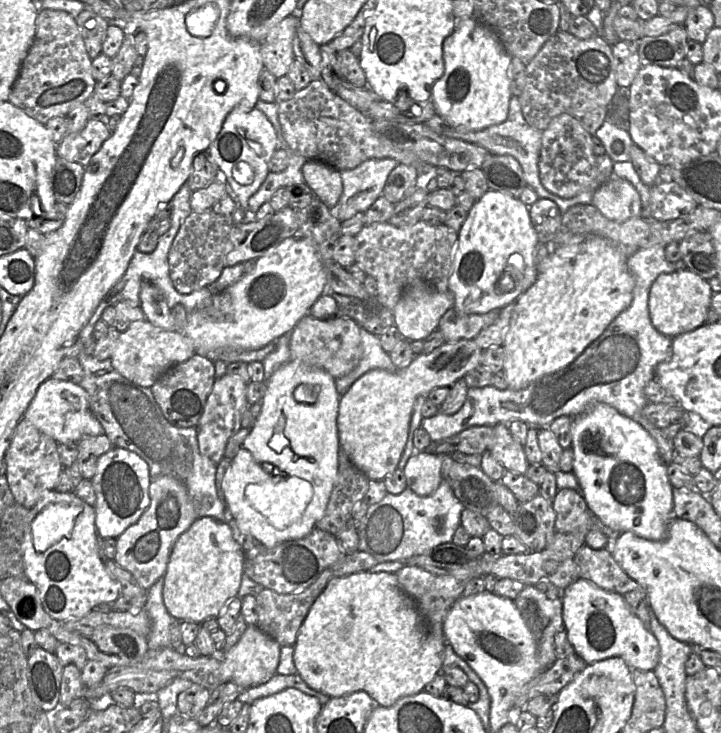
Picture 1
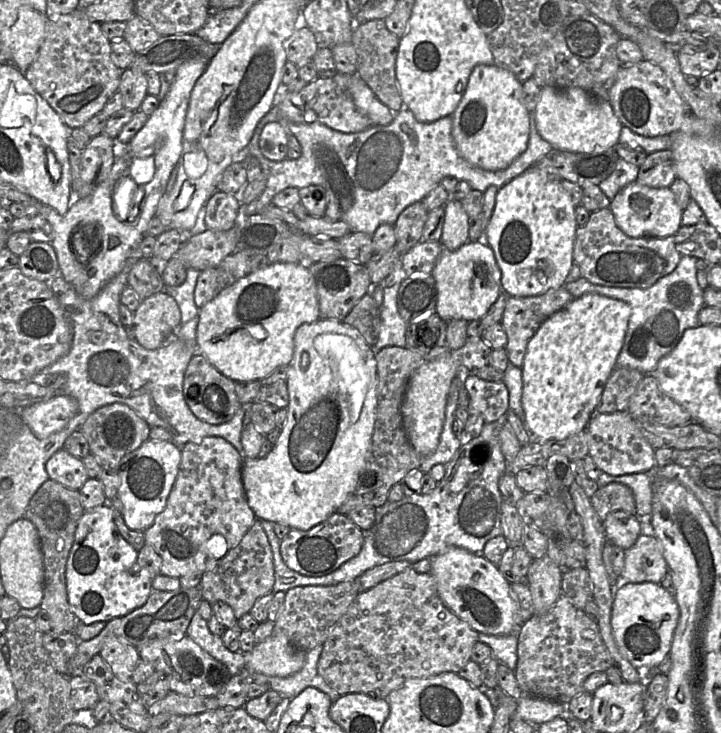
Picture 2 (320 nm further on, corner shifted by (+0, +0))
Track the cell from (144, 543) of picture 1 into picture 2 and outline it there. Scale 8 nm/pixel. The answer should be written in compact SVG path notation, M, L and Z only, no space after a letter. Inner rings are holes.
M205 437L182 447L178 475L168 496L166 507L144 531L146 544L162 558L161 575L181 578L209 570L236 547L254 525L257 517L247 502L243 488L243 463L244 455L221 437Z

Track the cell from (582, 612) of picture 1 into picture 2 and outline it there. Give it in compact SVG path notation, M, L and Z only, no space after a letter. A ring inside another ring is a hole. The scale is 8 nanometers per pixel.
M642 582L642 583L627 583L620 588L615 590L614 583L614 597L613 597L613 605L612 605L612 612L611 612L611 629L612 635L615 641L615 644L620 652L620 654L627 659L632 666L636 669L642 670L650 670L651 668L655 668L666 656L669 655L671 649L671 643L673 638L673 633L677 626L678 618L679 618L679 608L678 604L672 594L667 592L660 584L655 584L652 582Z

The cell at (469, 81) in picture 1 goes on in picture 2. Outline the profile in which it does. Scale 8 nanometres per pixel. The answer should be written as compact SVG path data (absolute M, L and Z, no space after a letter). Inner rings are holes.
M477 65L452 114L452 137L460 155L470 164L489 171L506 169L528 146L530 116L523 105L522 82L510 71L492 65Z

